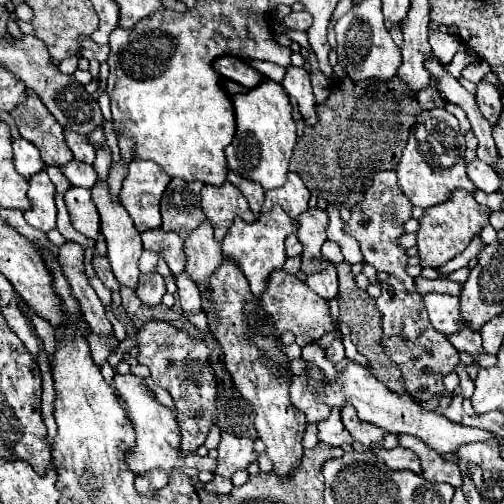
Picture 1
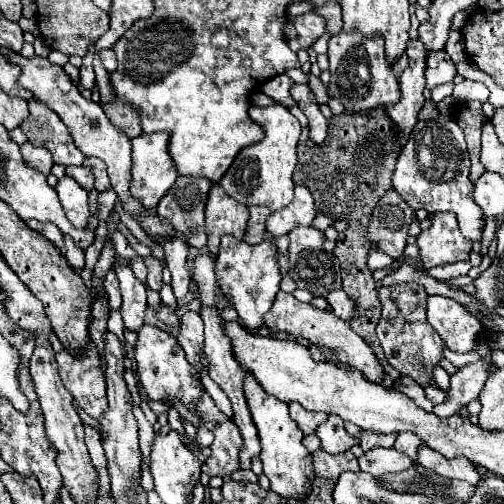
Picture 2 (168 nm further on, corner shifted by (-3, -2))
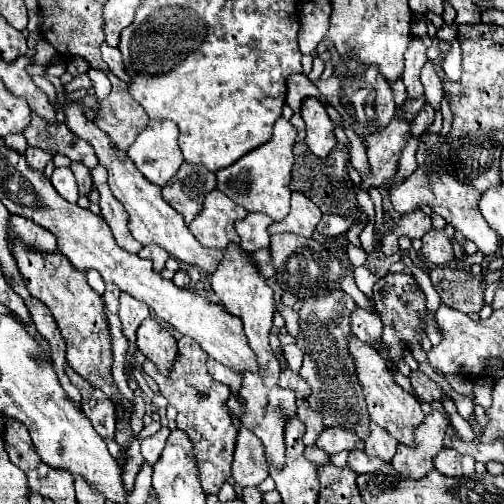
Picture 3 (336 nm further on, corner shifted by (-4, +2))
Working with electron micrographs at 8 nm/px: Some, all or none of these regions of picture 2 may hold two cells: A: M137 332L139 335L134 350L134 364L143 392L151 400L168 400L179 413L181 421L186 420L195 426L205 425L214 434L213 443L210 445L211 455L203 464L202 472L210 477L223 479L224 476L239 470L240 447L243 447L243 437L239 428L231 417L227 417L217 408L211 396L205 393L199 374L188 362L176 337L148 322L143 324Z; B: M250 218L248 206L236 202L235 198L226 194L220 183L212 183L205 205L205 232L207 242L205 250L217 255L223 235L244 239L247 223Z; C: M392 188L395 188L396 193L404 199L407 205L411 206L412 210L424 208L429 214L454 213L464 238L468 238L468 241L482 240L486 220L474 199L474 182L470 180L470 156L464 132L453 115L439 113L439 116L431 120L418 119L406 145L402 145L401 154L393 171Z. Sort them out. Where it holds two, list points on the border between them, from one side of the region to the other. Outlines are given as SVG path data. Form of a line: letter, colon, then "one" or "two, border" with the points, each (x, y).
A: two, border (204, 392), (196, 402), (193, 410), (175, 397), (170, 396), (166, 399)
B: one
C: one

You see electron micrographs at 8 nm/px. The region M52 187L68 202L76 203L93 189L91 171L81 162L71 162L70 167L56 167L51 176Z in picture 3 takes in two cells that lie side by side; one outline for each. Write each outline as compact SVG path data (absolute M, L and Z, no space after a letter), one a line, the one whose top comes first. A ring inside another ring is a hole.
M71 162L70 170L74 174L76 184L78 185L79 196L86 196L93 189L93 179L91 171L81 162Z
M56 167L51 176L52 187L68 202L76 203L79 199L78 185L70 167Z

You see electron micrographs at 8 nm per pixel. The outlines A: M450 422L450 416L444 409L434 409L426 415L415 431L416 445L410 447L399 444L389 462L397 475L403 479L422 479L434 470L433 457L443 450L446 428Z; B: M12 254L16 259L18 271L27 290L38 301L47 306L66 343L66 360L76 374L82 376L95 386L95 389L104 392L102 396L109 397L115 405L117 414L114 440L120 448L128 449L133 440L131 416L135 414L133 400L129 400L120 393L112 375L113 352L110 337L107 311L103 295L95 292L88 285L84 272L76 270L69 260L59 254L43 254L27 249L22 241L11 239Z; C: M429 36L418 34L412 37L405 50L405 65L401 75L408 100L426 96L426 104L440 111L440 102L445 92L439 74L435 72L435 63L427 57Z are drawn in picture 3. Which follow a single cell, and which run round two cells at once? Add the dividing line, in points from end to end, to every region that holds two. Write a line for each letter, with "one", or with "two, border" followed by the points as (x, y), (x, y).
A: one
B: one
C: two, border (428, 60), (420, 71), (423, 93)

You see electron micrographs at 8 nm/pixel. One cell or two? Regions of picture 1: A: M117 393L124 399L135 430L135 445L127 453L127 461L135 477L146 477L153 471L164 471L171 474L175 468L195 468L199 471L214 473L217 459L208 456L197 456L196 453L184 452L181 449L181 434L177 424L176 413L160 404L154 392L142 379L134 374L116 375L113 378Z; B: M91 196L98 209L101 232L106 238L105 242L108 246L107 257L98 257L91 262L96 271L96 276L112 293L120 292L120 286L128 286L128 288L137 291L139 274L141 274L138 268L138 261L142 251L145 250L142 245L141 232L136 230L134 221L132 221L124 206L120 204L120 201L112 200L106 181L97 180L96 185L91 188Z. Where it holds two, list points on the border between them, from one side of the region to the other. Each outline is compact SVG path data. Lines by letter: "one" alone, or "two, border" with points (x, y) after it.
A: one
B: two, border (107, 257), (112, 276), (119, 286)

